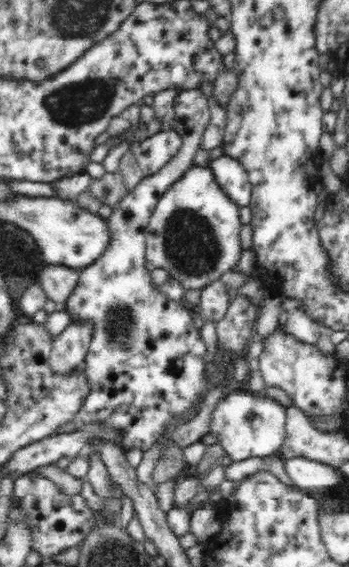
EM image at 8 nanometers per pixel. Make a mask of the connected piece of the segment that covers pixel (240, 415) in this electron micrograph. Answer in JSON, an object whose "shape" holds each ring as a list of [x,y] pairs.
{"shape":[[[234,386],[217,403],[210,432],[218,435],[219,443],[232,461],[272,456],[280,453],[284,447],[286,437],[284,409],[284,406],[273,399],[254,400],[245,389]]]}

